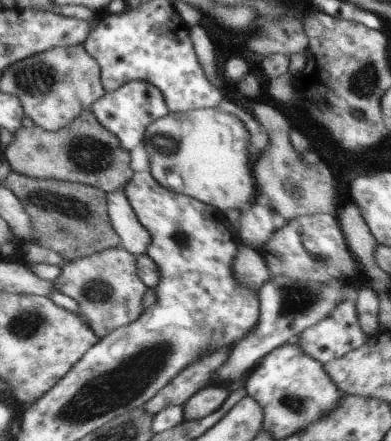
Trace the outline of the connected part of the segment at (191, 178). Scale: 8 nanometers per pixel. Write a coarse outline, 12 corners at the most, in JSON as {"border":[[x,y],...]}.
{"border":[[213,108],[149,127],[150,175],[224,215],[261,200],[251,133]]}

